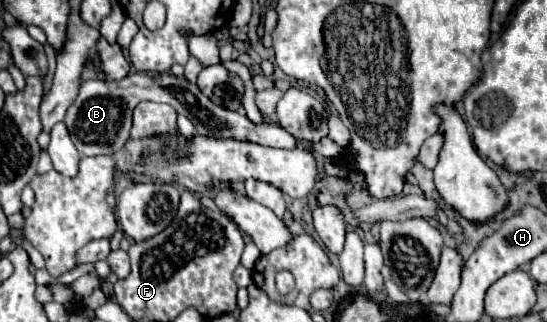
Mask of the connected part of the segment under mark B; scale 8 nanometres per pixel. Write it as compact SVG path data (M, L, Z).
M133 72L119 82L101 82L101 80L87 80L81 84L75 102L69 106L65 124L69 128L71 140L75 148L83 156L111 156L123 150L125 142L129 140L131 130L131 114L135 106L143 100L171 104L179 114L187 116L199 134L209 138L239 138L245 142L255 142L261 146L271 148L295 148L297 140L283 130L275 122L261 122L253 124L243 112L223 110L215 106L199 88L191 84L185 76L177 78L171 72Z

